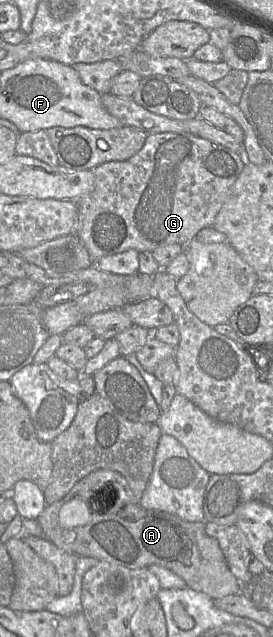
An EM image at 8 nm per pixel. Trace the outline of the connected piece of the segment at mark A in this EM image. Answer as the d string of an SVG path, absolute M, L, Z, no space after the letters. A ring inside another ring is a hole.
M108 469L91 472L79 480L61 500L46 505L36 521L41 526L47 540L59 549L77 557L92 557L128 569L148 568L151 565L162 566L181 577L188 587L205 593L212 599L220 599L242 591L243 585L229 569L218 541L206 533L204 521L188 522L174 514L148 510L143 508L140 503L134 503L132 491L126 479L119 472ZM72 499L84 500L91 512L91 518L83 526L63 528L59 524L59 511L65 503Z

